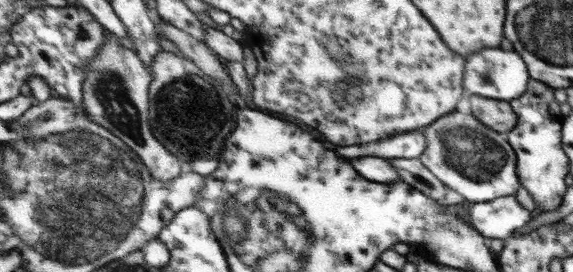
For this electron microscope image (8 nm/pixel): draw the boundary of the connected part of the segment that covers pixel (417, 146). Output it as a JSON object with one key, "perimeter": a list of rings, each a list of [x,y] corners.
{"perimeter":[[[410,131],[391,136],[391,140],[381,140],[379,144],[363,144],[361,146],[341,146],[337,154],[342,158],[359,158],[374,156],[381,158],[418,158],[426,149],[425,137],[419,131]]]}

